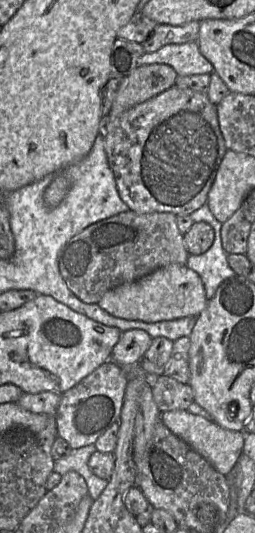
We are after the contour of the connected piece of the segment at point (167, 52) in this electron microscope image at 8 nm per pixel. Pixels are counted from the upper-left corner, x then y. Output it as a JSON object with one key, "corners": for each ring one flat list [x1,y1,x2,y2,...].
{"corners":[[196,42,168,44,152,53,144,53,138,58,138,65,153,63,172,67,178,76,211,74,212,64,201,54]]}

